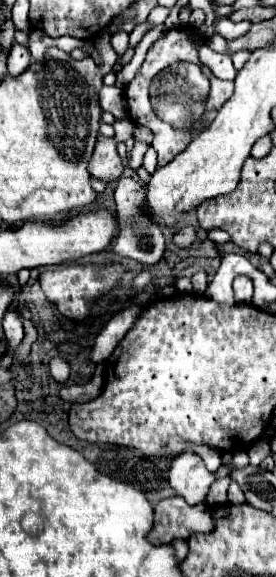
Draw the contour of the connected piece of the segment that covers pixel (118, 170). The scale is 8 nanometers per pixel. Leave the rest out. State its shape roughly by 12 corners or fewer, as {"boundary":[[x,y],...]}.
{"boundary":[[98,136],[88,172],[102,182],[122,176],[114,138]]}

